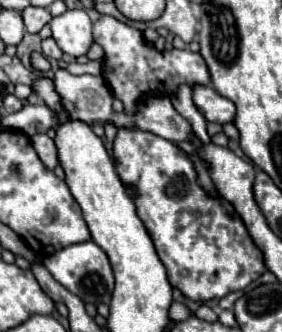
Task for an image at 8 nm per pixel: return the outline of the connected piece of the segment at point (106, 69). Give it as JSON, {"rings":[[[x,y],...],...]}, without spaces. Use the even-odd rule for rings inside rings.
{"rings":[[[101,16],[93,24],[93,38],[103,48],[103,76],[107,78],[113,96],[125,106],[125,114],[137,114],[141,100],[149,92],[173,96],[181,84],[187,86],[209,86],[211,74],[199,52],[191,50],[163,50],[159,52],[153,44],[145,40],[143,30],[127,26],[113,16]]]}

